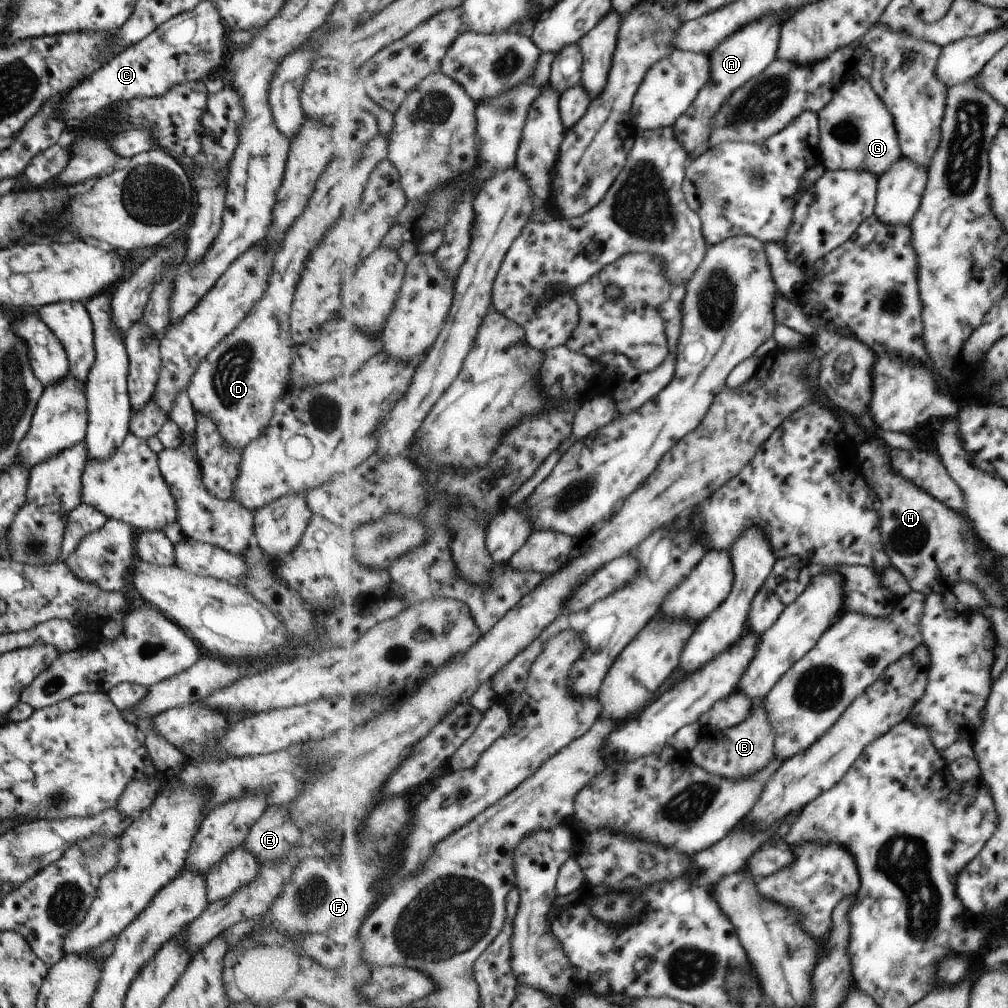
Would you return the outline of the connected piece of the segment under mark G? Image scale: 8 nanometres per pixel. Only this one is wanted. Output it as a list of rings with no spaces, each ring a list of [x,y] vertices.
[[[865,71],[849,79],[818,117],[822,162],[827,171],[868,170],[881,176],[904,154],[894,115],[871,86]]]

